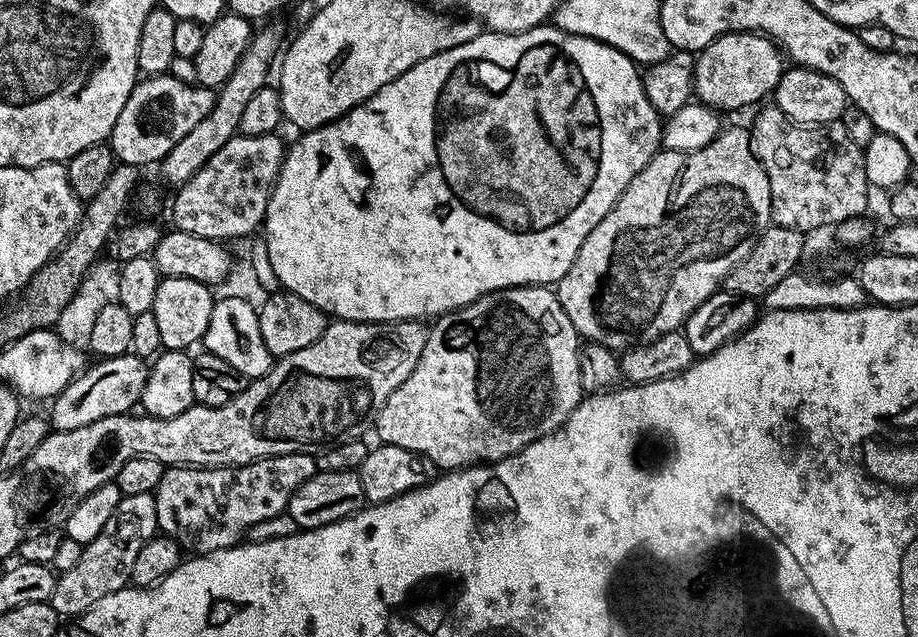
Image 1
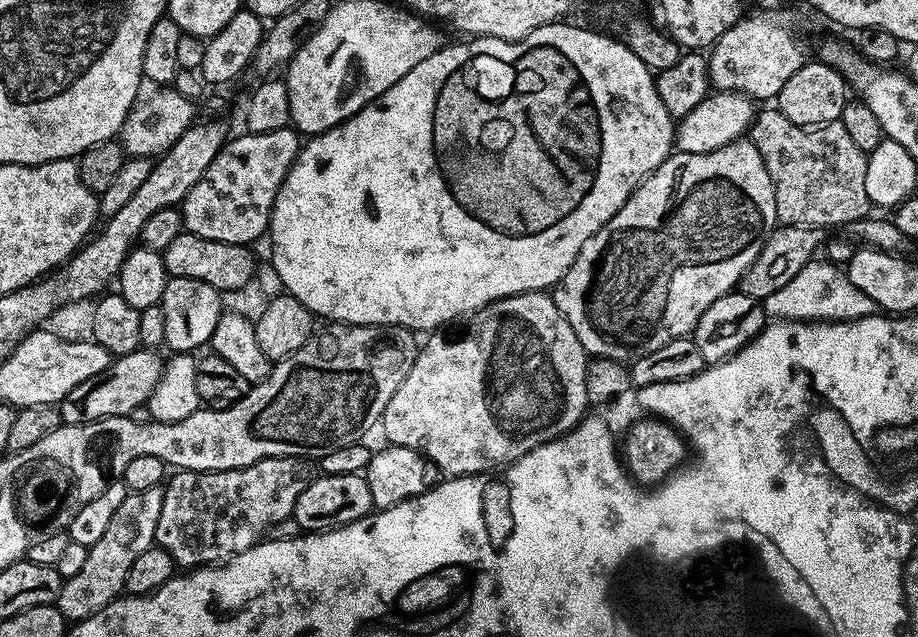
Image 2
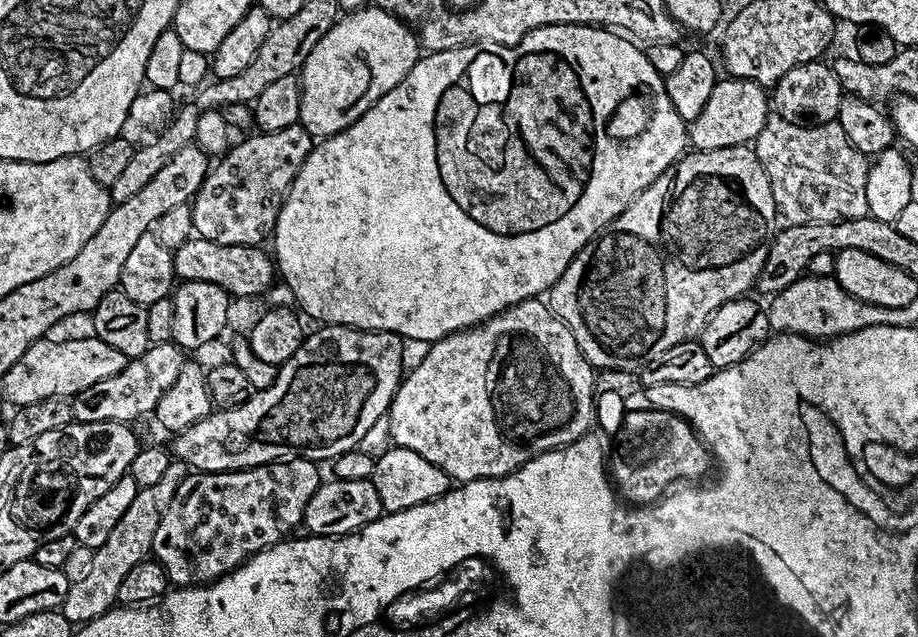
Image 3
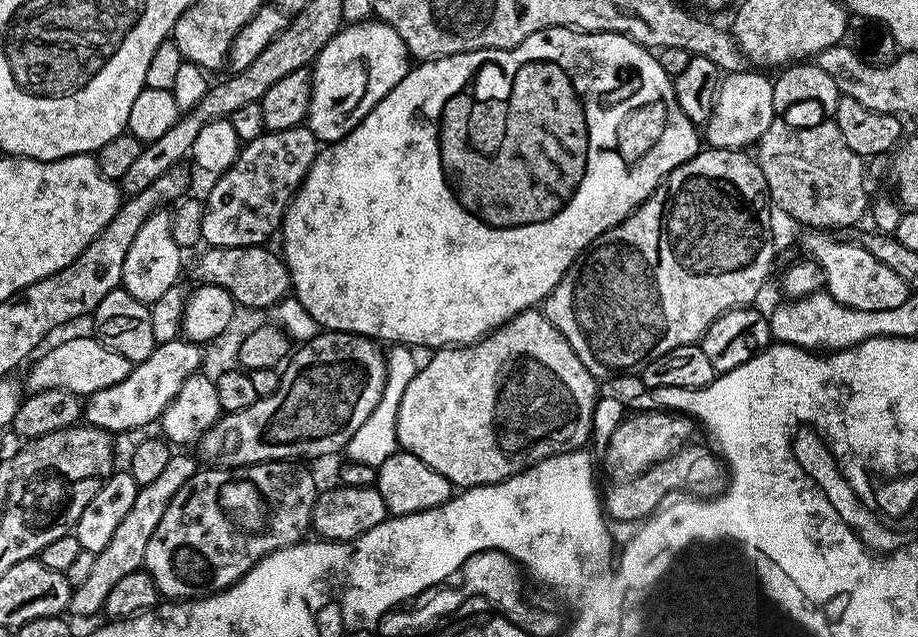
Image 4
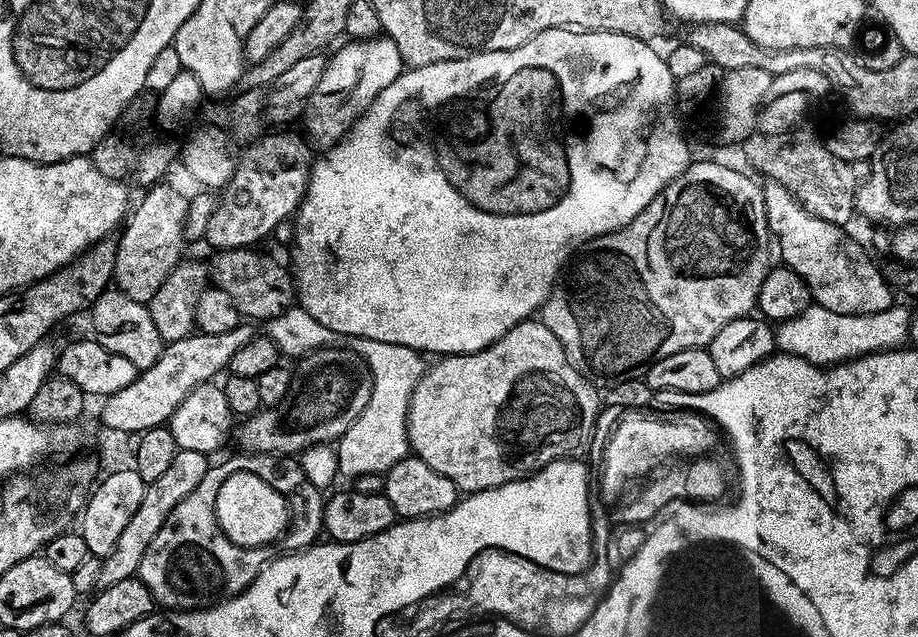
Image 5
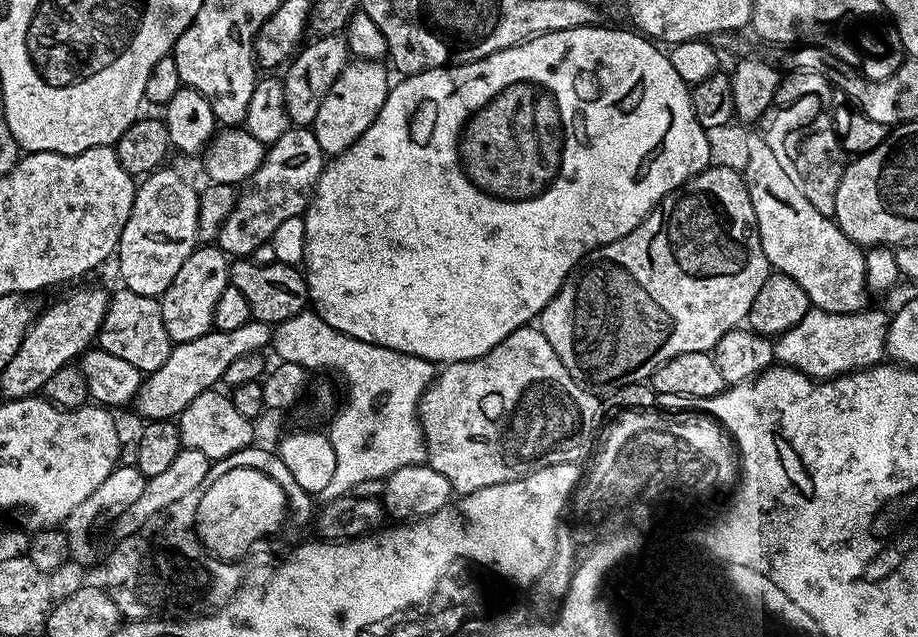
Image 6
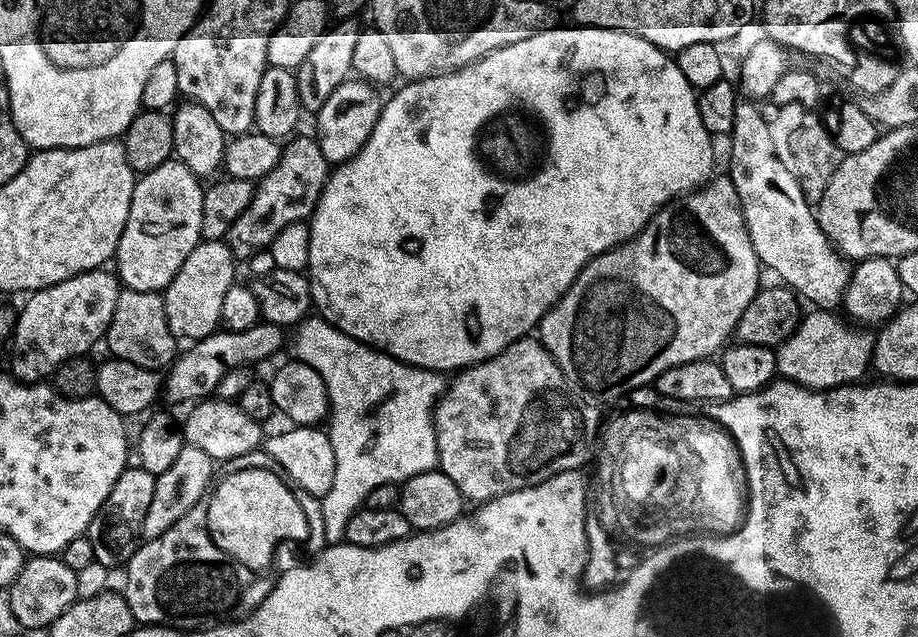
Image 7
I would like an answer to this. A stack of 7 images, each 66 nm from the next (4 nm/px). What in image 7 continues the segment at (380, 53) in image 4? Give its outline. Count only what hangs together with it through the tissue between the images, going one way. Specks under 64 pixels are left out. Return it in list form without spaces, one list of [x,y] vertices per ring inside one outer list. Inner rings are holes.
[[[359,78],[345,80],[330,98],[326,98],[326,106],[315,113],[316,132],[314,139],[320,144],[320,149],[329,165],[345,164],[350,158],[354,158],[366,146],[370,134],[380,117],[382,107],[382,96],[379,96],[377,89],[368,81]]]

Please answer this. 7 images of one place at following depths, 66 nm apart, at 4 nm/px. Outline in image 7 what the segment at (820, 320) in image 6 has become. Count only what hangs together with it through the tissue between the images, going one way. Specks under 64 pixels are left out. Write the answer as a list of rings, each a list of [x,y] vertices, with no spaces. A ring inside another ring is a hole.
[[[812,310],[812,313],[809,316],[807,313],[790,336],[775,349],[776,370],[783,379],[793,380],[804,388],[823,390],[841,388],[844,384],[855,384],[867,377],[864,375],[870,372],[876,337],[867,327],[857,326],[844,318],[839,320],[836,315],[837,313],[832,310]]]

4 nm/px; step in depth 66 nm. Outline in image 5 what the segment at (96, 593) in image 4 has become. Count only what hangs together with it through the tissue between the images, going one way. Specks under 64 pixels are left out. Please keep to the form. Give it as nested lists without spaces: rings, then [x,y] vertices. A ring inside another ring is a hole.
[[[198,450],[176,451],[174,462],[170,462],[169,468],[161,476],[154,478],[152,484],[145,487],[142,506],[138,506],[138,510],[134,510],[134,518],[130,518],[126,530],[122,530],[122,538],[118,538],[112,553],[101,559],[98,574],[100,588],[114,586],[114,582],[122,582],[122,578],[130,578],[139,573],[142,554],[146,554],[146,546],[150,546],[150,538],[154,538],[154,534],[158,534],[158,530],[162,530],[162,524],[166,522],[166,518],[170,517],[170,512],[182,502],[182,498],[186,498],[194,490],[194,486],[198,486],[198,482],[202,482],[209,467],[210,460],[205,453]]]

